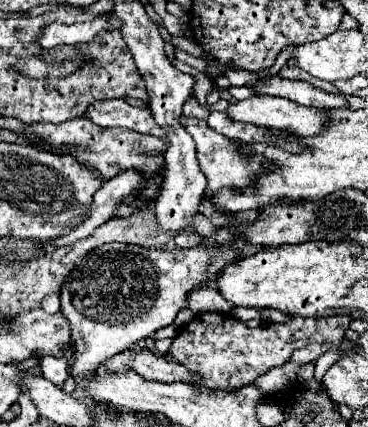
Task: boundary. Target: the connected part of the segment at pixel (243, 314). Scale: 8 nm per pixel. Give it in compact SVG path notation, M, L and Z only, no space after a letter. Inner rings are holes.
M234 306L231 313L234 317L236 317L237 319L243 322L246 322L250 319L260 319L261 318L260 309Z

